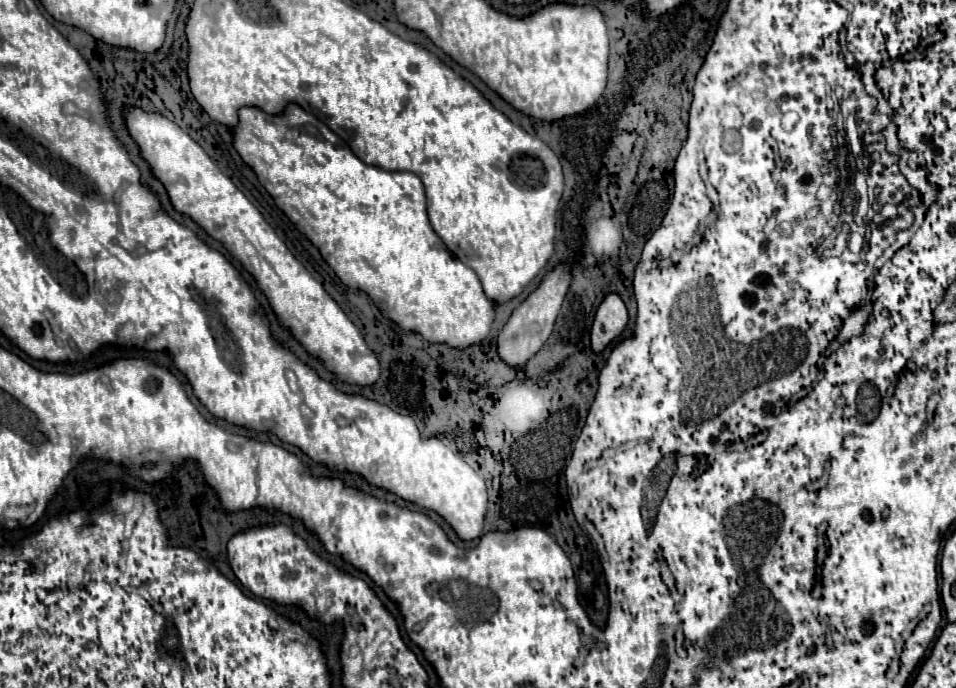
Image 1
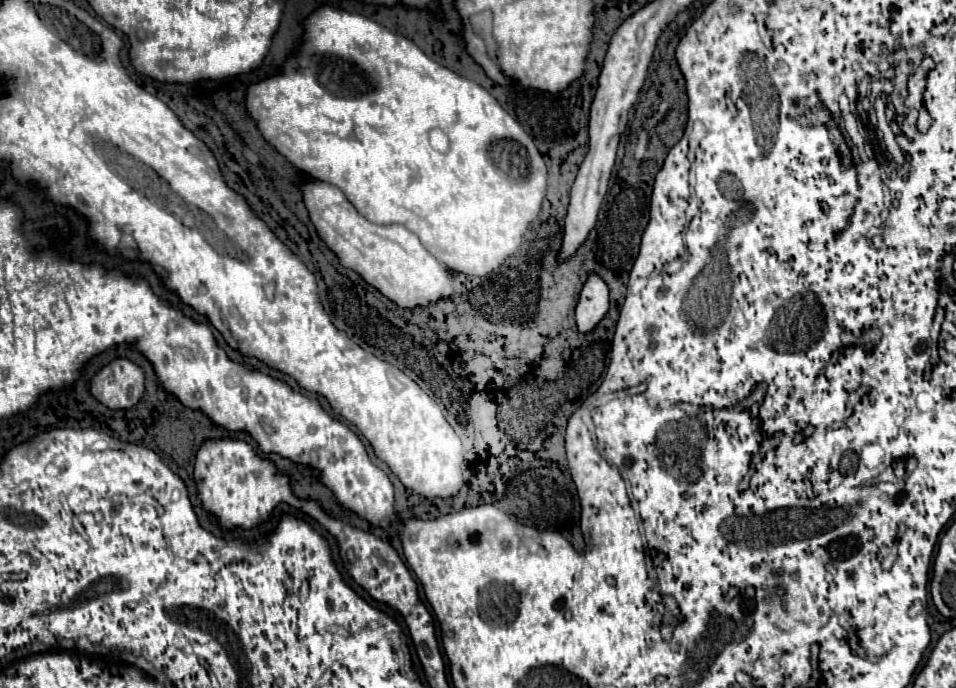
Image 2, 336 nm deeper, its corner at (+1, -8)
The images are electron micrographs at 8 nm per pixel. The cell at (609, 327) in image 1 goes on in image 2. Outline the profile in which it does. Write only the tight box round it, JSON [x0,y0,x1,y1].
[574,274,608,332]

